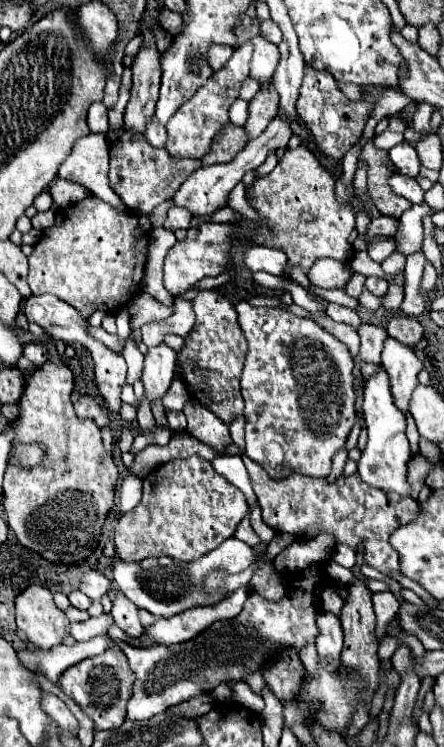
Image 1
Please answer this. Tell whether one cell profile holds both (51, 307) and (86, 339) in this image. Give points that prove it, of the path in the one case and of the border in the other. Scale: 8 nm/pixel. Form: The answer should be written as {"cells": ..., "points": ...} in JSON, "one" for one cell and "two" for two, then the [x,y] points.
{"cells":"one","points":[[82,335]]}

